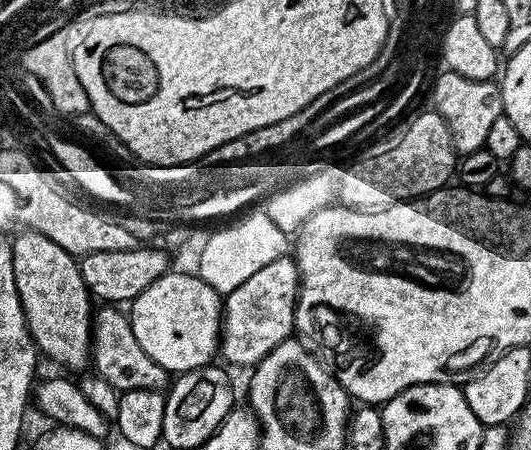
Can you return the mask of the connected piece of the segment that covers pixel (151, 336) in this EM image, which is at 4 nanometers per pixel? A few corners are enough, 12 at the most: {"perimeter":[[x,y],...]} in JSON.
{"perimeter":[[200,274],[132,300],[135,341],[170,373],[210,366],[223,299]]}

